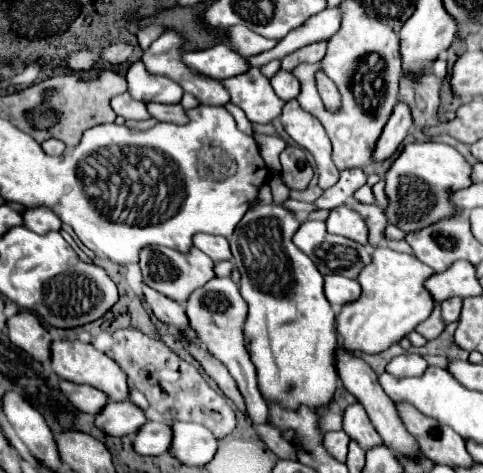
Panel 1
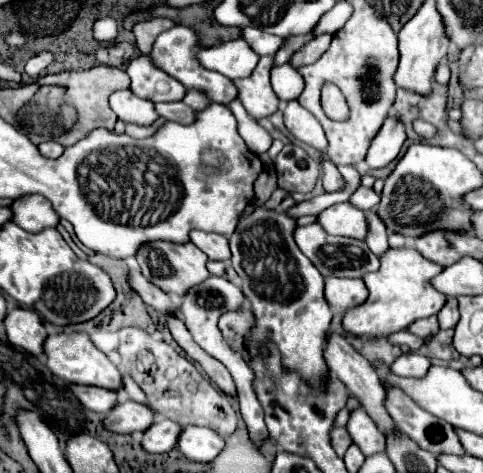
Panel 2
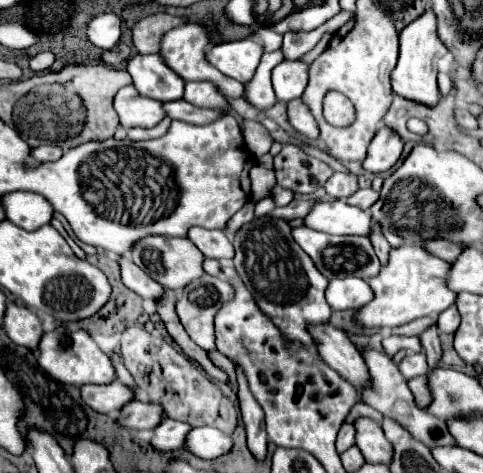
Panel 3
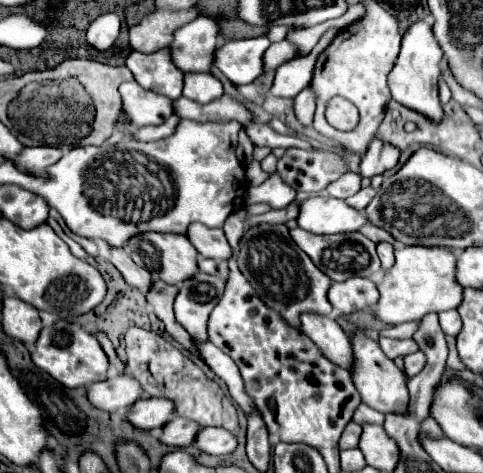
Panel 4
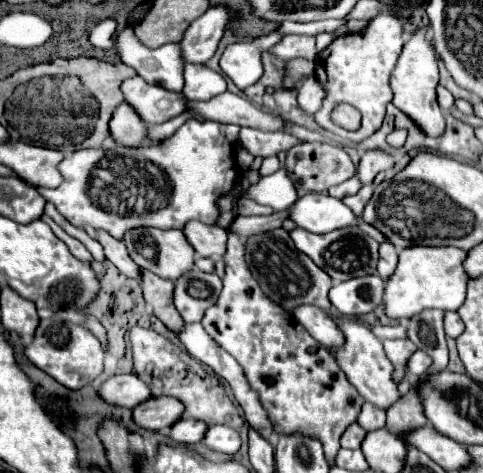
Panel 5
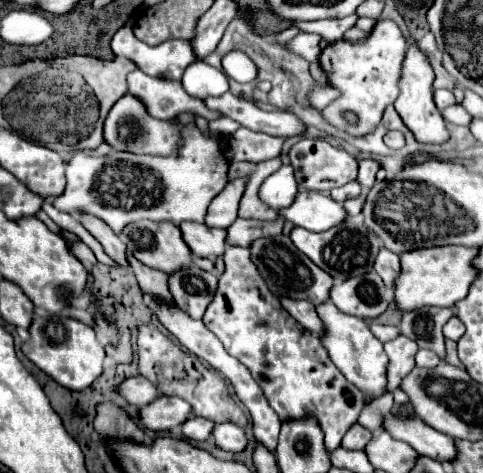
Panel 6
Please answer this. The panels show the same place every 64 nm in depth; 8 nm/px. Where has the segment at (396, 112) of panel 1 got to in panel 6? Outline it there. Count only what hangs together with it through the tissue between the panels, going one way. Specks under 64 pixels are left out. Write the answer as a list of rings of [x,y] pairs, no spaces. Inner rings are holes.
[[[360,160],[360,170],[358,170],[358,182],[364,188],[372,188],[376,182],[376,172],[378,172],[378,162],[374,160]]]

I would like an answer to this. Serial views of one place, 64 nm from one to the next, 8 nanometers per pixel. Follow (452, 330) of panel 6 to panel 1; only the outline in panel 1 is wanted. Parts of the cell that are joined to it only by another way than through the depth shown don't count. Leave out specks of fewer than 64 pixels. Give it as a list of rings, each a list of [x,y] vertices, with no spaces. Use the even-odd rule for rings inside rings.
[[[448,298],[448,300],[444,300],[444,302],[440,304],[440,308],[442,308],[442,320],[444,320],[444,324],[452,324],[452,322],[456,322],[458,316],[460,316],[462,300],[460,300],[460,298]]]

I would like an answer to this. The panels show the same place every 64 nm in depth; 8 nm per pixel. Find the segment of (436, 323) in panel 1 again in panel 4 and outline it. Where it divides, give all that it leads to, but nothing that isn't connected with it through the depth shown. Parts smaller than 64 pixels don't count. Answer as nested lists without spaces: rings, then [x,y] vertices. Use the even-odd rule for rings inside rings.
[[[408,322],[408,324],[400,324],[400,326],[390,326],[380,330],[380,336],[390,336],[390,338],[412,338],[412,334],[416,332],[416,322]]]

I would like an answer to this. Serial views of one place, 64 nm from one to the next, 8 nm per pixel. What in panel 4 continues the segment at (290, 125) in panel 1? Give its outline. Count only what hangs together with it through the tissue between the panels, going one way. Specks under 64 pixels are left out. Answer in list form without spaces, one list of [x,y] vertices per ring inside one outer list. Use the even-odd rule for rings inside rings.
[[[306,86],[296,98],[294,98],[294,110],[296,116],[302,124],[312,124],[312,116],[314,116],[314,108],[316,108],[316,100],[314,100],[314,92],[310,86]],[[344,174],[336,182],[332,182],[326,190],[328,190],[330,196],[344,200],[344,198],[348,198],[348,196],[352,196],[352,194],[356,194],[360,190],[358,184],[360,184],[358,174]]]

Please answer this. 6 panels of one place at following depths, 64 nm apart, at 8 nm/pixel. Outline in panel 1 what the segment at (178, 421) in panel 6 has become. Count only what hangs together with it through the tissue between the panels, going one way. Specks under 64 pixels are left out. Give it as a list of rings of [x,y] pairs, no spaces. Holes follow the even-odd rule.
[[[128,400],[108,402],[106,408],[96,416],[96,426],[110,436],[134,434],[140,430],[140,424],[146,424],[146,414]]]

